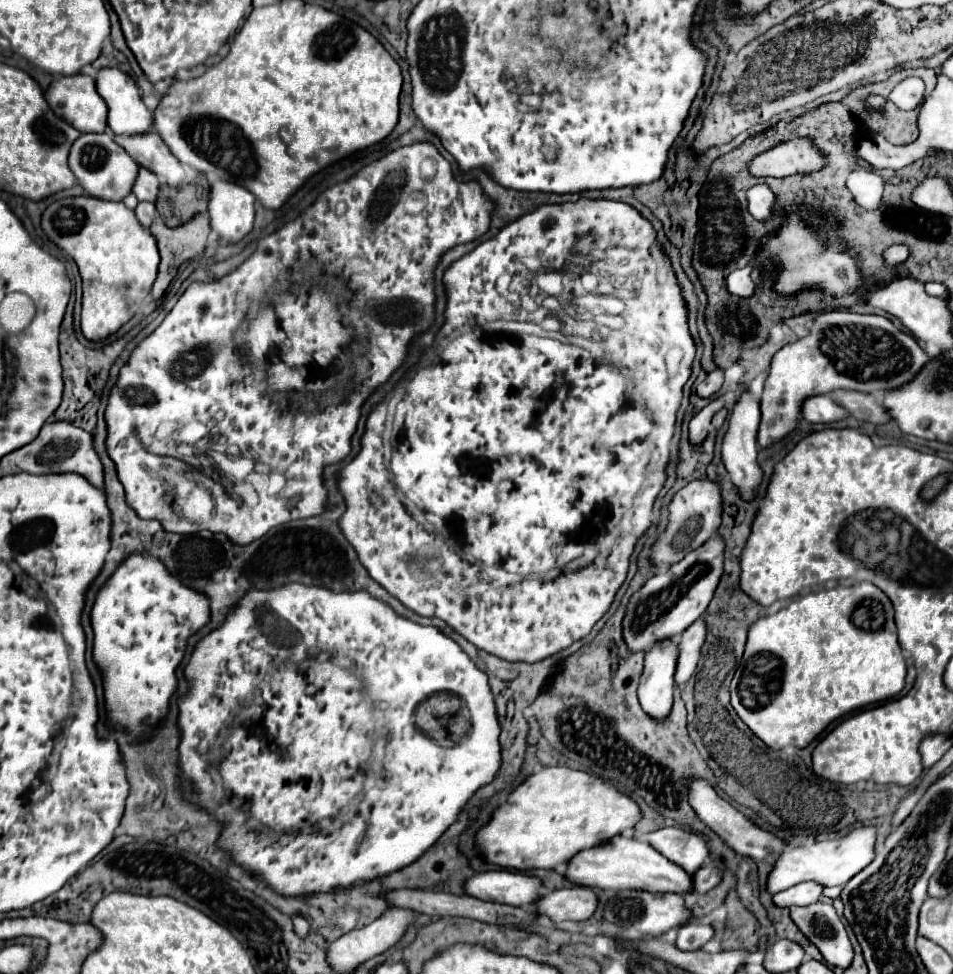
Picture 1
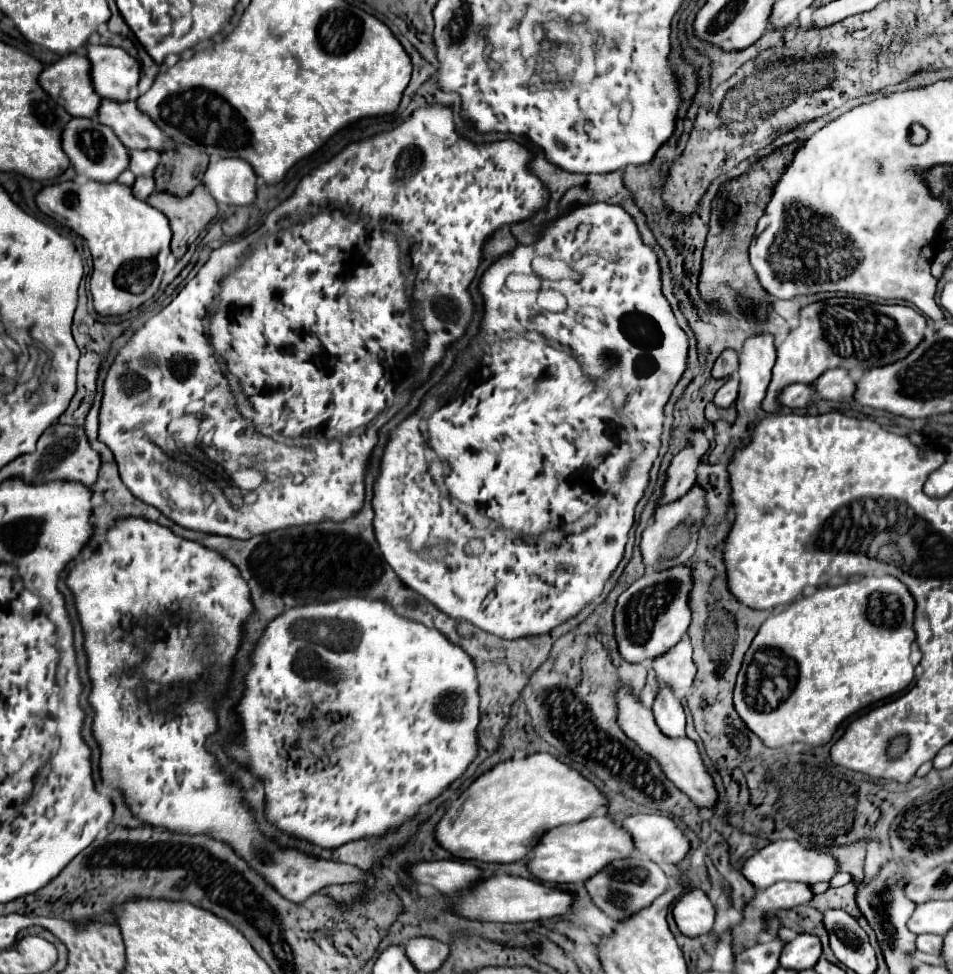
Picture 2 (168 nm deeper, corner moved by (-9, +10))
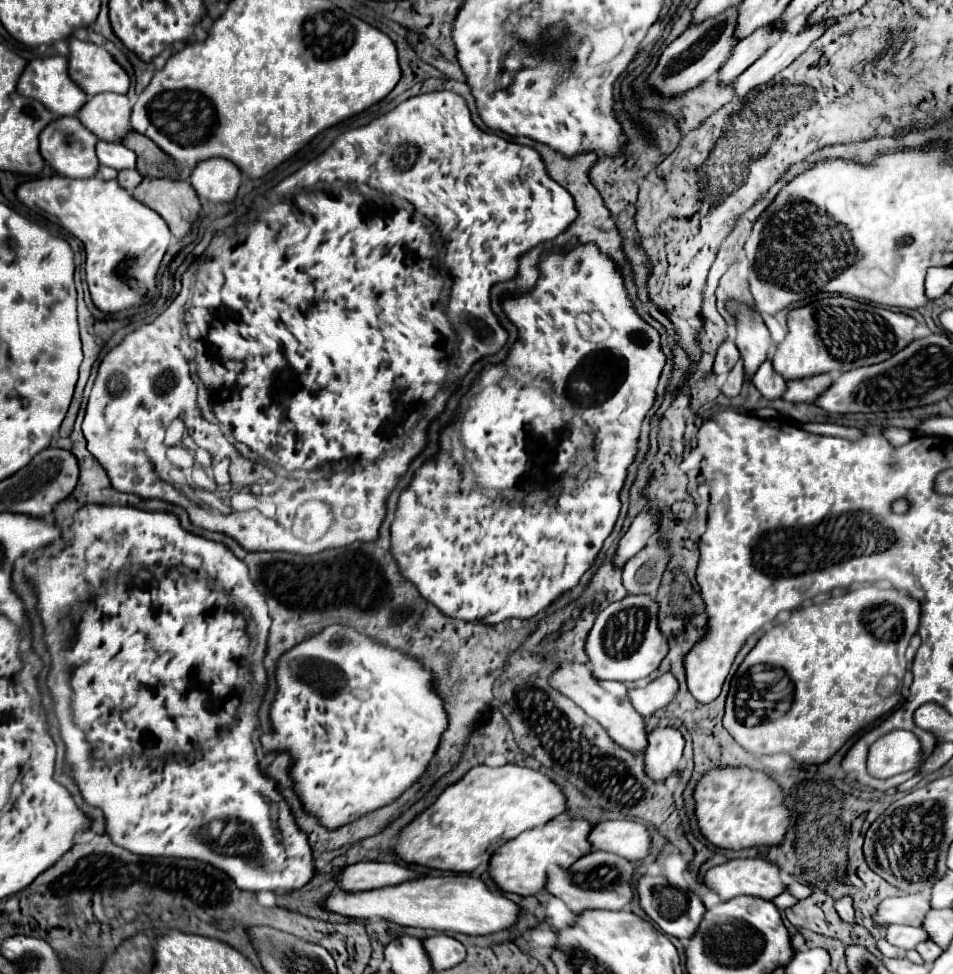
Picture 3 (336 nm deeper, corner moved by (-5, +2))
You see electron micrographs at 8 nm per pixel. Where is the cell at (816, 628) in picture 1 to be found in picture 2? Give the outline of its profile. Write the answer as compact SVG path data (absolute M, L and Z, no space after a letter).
M890 575L862 577L858 581L844 583L844 585L838 585L838 587L822 587L812 597L802 597L802 599L794 601L788 609L784 609L778 615L770 615L762 623L758 635L754 637L750 649L744 655L744 663L742 663L742 669L738 673L738 681L736 681L736 689L734 689L734 707L738 709L738 715L742 717L742 721L746 721L746 725L770 747L784 747L788 743L806 743L806 745L812 745L812 747L824 745L832 739L836 727L844 719L848 719L850 715L858 713L860 709L864 709L864 707L868 707L876 701L882 701L882 699L886 699L894 693L904 691L912 683L914 667L910 663L910 647L916 639L912 623L914 623L914 599L912 599L910 591L906 589L906 585L900 583L898 579L890 577Z

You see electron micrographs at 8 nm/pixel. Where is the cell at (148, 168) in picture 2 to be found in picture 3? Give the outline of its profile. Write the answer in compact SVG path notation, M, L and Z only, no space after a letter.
M98 141L96 143L96 155L102 165L114 167L114 169L132 169L136 167L136 155L122 143L112 141Z

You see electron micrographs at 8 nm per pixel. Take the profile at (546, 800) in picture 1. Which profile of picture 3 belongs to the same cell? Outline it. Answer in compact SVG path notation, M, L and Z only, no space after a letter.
M472 767L462 779L446 787L436 803L414 817L394 839L394 853L414 865L438 871L470 873L476 867L488 865L496 841L504 835L512 839L526 829L544 825L566 811L566 799L558 785L542 773L518 767Z

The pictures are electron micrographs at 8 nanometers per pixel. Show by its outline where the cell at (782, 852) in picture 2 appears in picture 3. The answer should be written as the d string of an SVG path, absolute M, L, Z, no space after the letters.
M732 859L732 861L726 861L722 865L708 869L702 881L706 887L716 891L720 901L728 901L730 897L738 897L738 895L774 899L776 895L780 895L784 891L778 865L770 865L770 861L766 861L766 859Z

